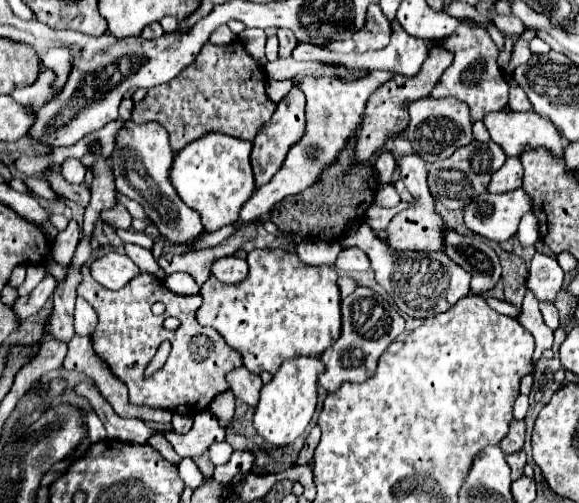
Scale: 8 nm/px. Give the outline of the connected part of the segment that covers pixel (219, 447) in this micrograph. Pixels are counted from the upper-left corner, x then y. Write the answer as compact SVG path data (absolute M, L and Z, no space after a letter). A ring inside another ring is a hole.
M215 442L209 446L209 458L215 466L219 464L225 464L233 454L233 448L227 444L227 442Z

